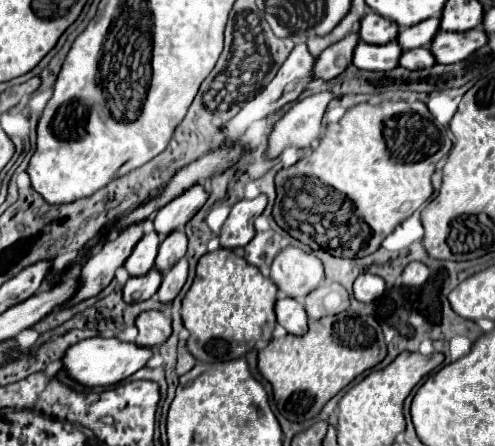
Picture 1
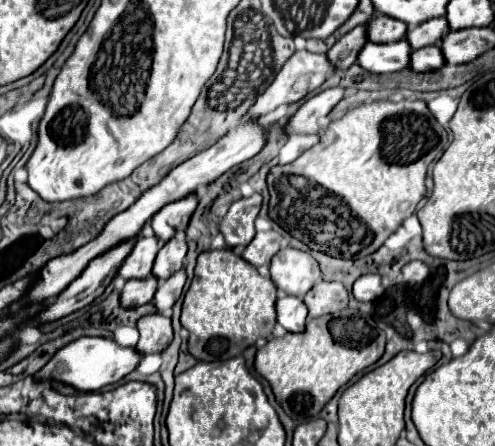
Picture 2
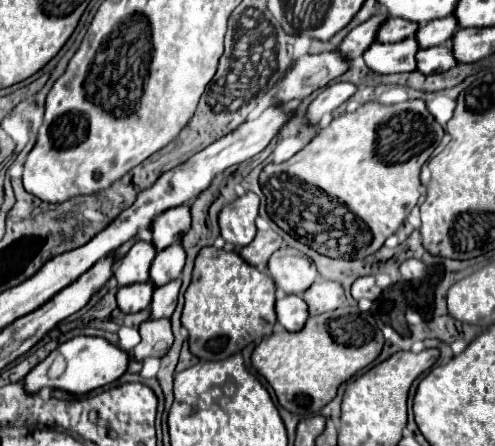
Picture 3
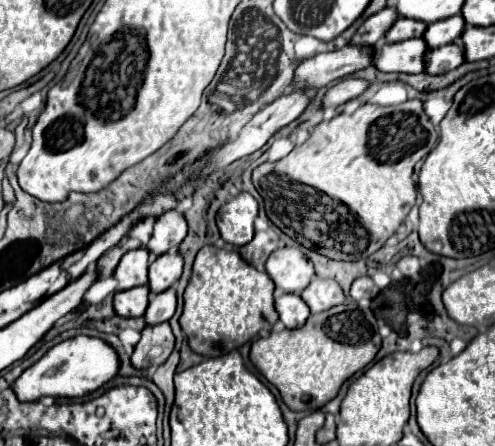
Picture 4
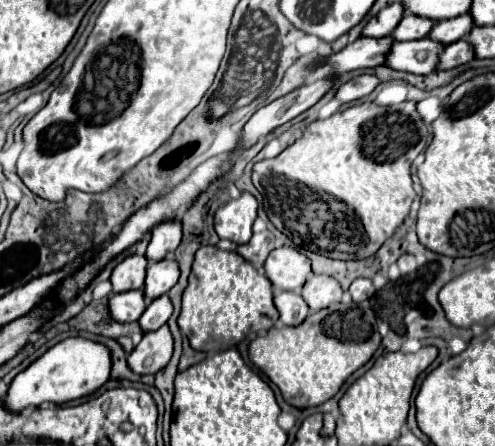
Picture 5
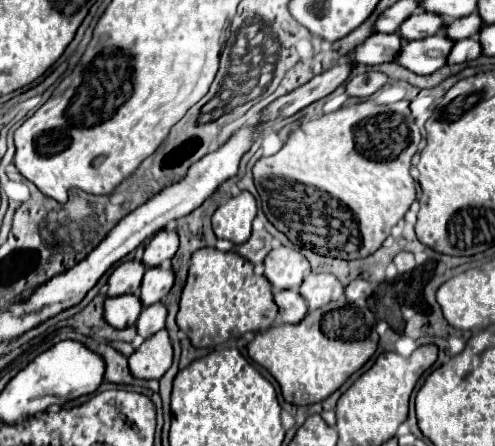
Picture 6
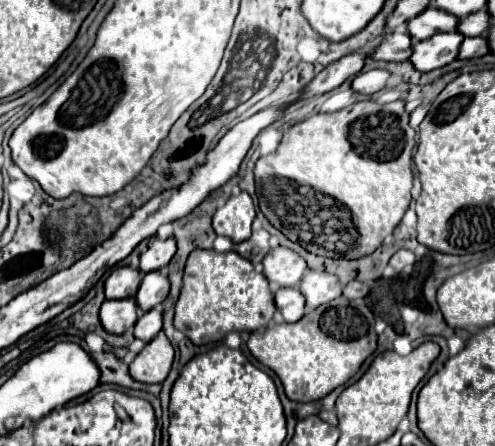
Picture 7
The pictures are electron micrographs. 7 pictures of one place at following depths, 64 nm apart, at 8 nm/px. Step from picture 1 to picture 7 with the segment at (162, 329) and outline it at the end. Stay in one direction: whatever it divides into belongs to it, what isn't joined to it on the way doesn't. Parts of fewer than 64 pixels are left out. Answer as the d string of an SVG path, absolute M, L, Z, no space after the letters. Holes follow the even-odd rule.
M160 332L136 356L136 360L130 366L130 376L144 384L162 384L170 372L172 360L174 360L174 350L164 332Z

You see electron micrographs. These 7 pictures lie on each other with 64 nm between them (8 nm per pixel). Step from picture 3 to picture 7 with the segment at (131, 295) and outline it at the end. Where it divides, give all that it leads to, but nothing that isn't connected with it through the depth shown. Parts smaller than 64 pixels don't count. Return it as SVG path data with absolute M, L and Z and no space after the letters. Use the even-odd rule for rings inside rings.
M106 300L100 308L100 322L108 334L124 334L134 328L138 308L134 300Z

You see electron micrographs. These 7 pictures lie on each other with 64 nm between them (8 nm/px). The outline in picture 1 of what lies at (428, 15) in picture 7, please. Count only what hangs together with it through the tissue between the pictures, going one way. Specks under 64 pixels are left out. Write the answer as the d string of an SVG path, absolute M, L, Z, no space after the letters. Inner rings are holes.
M368 12L368 16L364 16L364 22L360 22L360 40L368 44L388 44L396 38L398 26L376 12Z

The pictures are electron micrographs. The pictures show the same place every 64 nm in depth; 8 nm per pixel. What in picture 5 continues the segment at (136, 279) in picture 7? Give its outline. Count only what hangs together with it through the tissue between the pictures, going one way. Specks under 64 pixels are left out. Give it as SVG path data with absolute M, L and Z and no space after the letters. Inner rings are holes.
M132 254L126 260L122 260L110 276L112 282L112 292L128 292L128 290L140 290L144 286L144 276L146 276L146 264L148 260L144 256Z

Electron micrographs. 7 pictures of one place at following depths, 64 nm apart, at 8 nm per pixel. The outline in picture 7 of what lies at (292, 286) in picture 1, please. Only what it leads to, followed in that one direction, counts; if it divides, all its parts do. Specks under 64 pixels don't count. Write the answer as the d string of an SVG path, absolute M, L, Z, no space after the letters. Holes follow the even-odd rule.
M274 248L270 250L264 260L264 276L268 278L268 282L272 286L298 286L304 270L306 270L306 262L302 256L298 256L294 250L290 248Z

